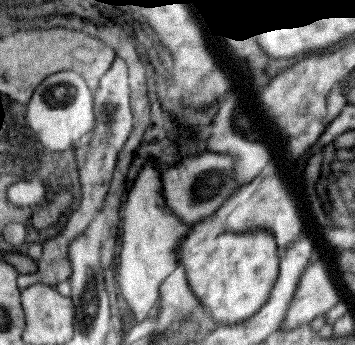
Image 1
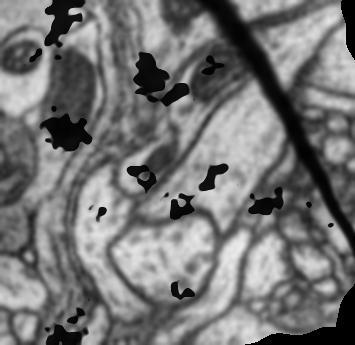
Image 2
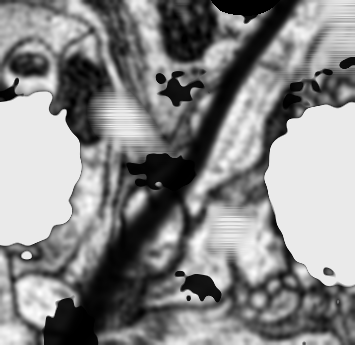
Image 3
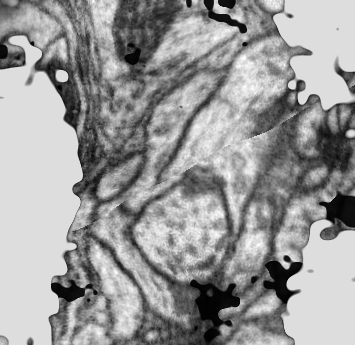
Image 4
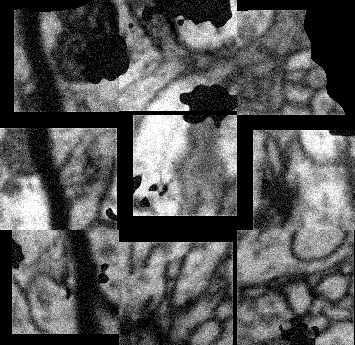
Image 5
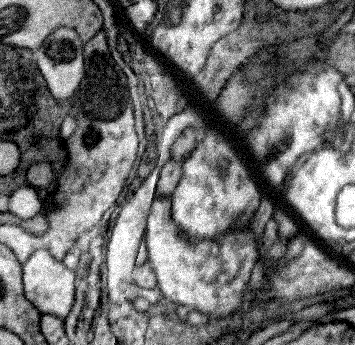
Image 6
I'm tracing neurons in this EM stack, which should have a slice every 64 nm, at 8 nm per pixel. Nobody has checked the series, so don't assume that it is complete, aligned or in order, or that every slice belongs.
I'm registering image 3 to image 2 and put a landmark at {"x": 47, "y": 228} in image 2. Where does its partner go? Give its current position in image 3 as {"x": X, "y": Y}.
{"x": 90, "y": 249}

